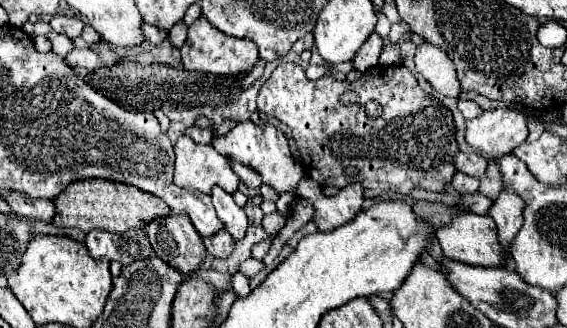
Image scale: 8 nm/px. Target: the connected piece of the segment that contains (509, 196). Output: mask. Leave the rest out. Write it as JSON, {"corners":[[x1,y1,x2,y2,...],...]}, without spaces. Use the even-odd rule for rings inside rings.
{"corners":[[500,191,498,199,494,201,492,209,490,209,490,217,496,221,498,225,498,235,500,235,500,243,508,245,514,237,516,231,522,227,524,215,524,199,520,199,520,195,516,195,514,191]]}

